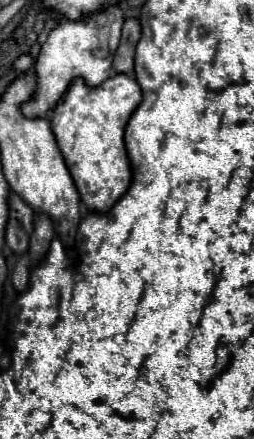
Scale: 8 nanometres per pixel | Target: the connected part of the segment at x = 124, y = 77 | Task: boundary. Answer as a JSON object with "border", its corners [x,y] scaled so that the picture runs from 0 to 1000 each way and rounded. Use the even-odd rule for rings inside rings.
{"border":[[[449,169],[370,200],[291,178],[205,255],[213,310],[346,478],[417,487],[512,424],[520,387],[488,337],[488,292],[551,232],[559,205],[504,169]]]}

